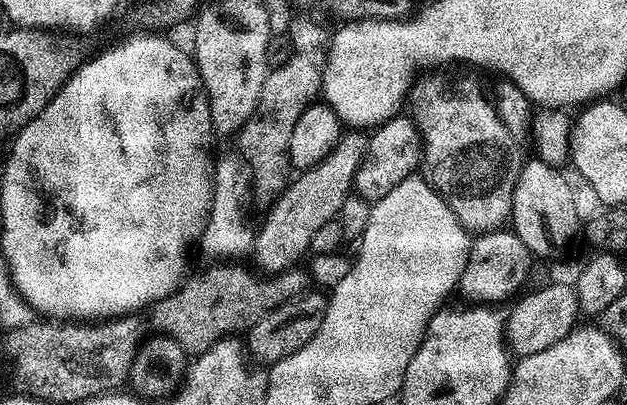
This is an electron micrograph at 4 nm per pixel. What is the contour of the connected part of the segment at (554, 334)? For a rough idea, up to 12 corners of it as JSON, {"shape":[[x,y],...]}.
{"shape":[[571,283],[525,291],[507,309],[516,358],[564,340],[578,324]]}

